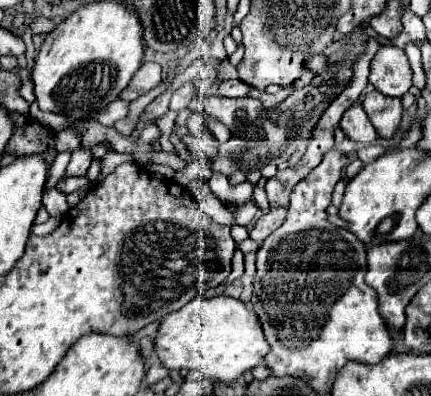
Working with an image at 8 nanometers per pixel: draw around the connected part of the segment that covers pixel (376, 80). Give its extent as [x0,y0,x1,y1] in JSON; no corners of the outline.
[369,45,413,97]

